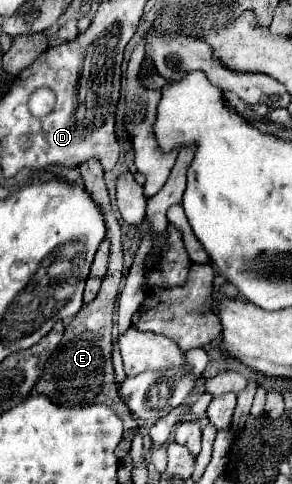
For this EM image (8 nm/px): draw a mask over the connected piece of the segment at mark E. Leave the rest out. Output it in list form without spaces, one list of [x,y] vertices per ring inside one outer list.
[[[87,161],[79,167],[83,181],[87,185],[87,191],[91,193],[91,199],[101,207],[105,213],[105,223],[107,223],[107,241],[111,243],[111,253],[109,253],[109,265],[107,265],[107,275],[101,283],[101,291],[91,301],[89,305],[83,305],[83,309],[75,315],[75,319],[65,327],[63,341],[59,347],[53,351],[49,357],[41,379],[37,381],[35,389],[31,395],[45,395],[49,397],[55,405],[59,407],[85,407],[85,405],[113,405],[117,399],[117,381],[113,375],[113,361],[111,361],[111,351],[113,351],[113,341],[111,341],[111,317],[113,317],[113,305],[121,281],[121,269],[123,269],[123,257],[121,257],[121,237],[119,237],[119,221],[115,219],[107,195],[107,187],[103,183],[103,169],[99,161]]]

